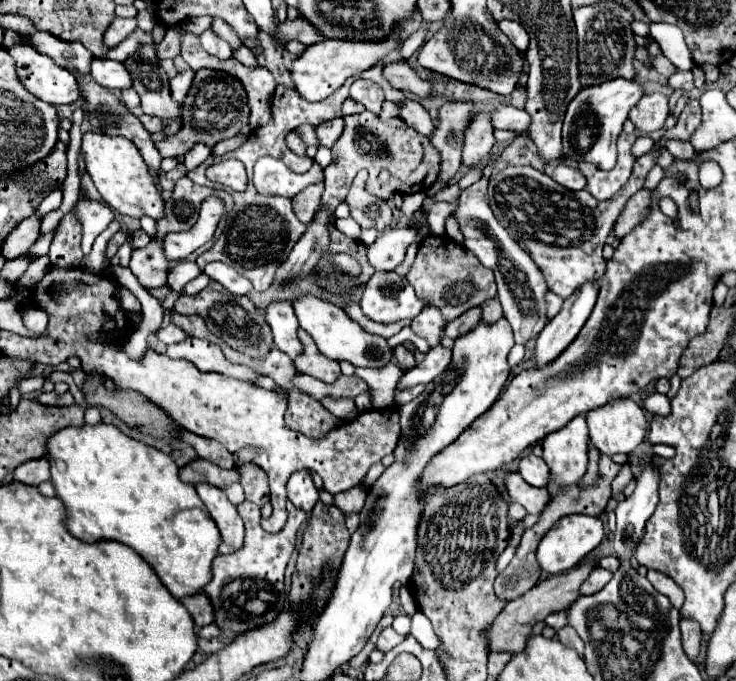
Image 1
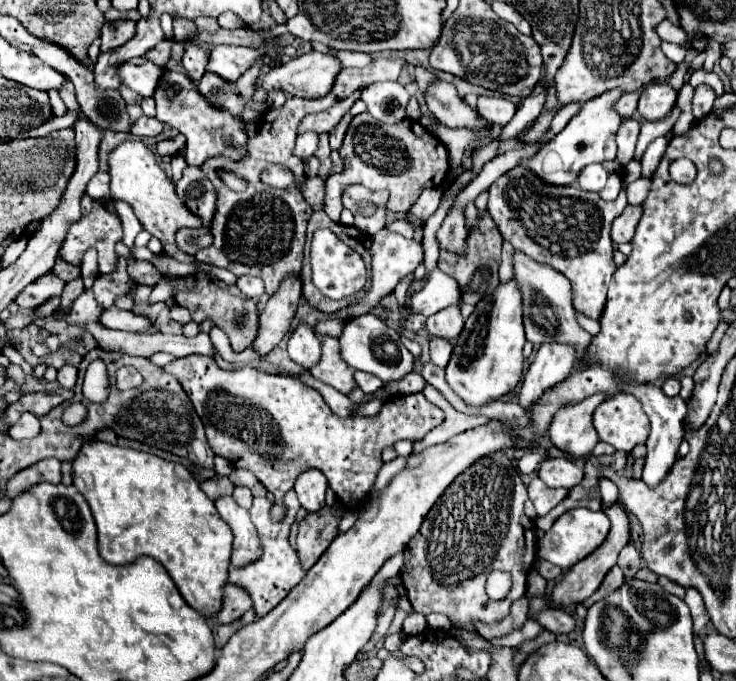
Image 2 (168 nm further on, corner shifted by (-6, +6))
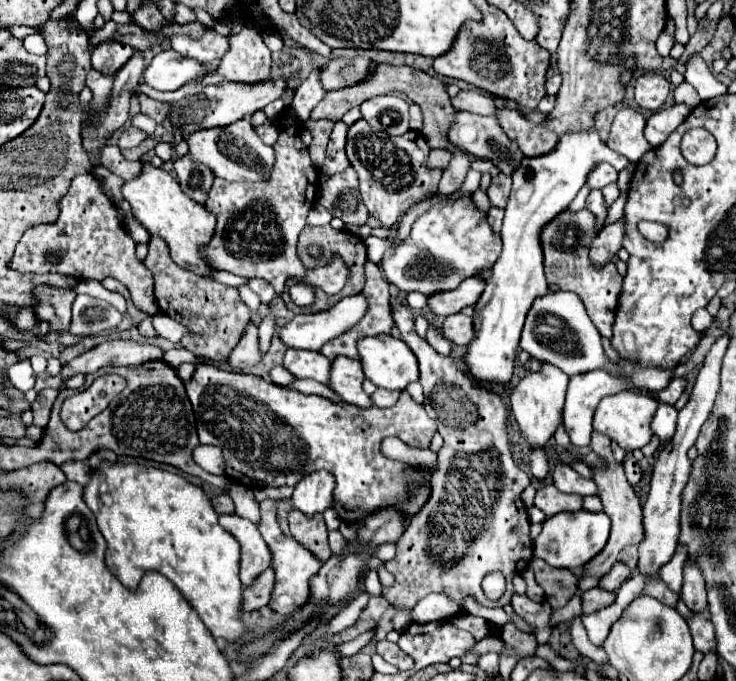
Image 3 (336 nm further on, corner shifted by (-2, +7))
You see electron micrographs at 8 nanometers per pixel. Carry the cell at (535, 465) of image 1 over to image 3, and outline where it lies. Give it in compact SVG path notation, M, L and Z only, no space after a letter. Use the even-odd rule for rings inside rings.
M559 464L553 468L553 484L565 494L597 496L597 484L593 478L579 476L571 466Z

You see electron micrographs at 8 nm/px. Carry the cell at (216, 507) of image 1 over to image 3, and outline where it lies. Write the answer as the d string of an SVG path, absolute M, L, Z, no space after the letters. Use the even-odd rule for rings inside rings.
M237 514L219 516L219 524L231 532L241 544L241 582L251 586L257 580L257 574L265 572L271 566L271 550L265 544L259 528Z

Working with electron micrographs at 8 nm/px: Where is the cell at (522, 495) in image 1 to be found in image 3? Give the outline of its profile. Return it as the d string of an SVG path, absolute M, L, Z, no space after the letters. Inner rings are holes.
M543 484L537 490L535 506L541 508L547 516L555 516L557 512L573 512L583 508L583 498L577 494L559 492L553 484Z

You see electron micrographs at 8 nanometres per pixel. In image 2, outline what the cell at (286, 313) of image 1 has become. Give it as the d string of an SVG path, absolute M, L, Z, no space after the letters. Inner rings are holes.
M299 323L289 339L289 357L309 369L321 357L321 341L315 335L315 329L307 323Z

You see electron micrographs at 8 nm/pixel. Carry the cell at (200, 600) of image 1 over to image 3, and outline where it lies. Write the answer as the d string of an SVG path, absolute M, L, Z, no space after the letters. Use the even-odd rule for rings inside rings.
M267 568L253 586L249 586L249 590L245 590L245 600L243 600L243 610L253 612L259 610L263 606L269 604L271 592L275 586L275 572L273 568Z

